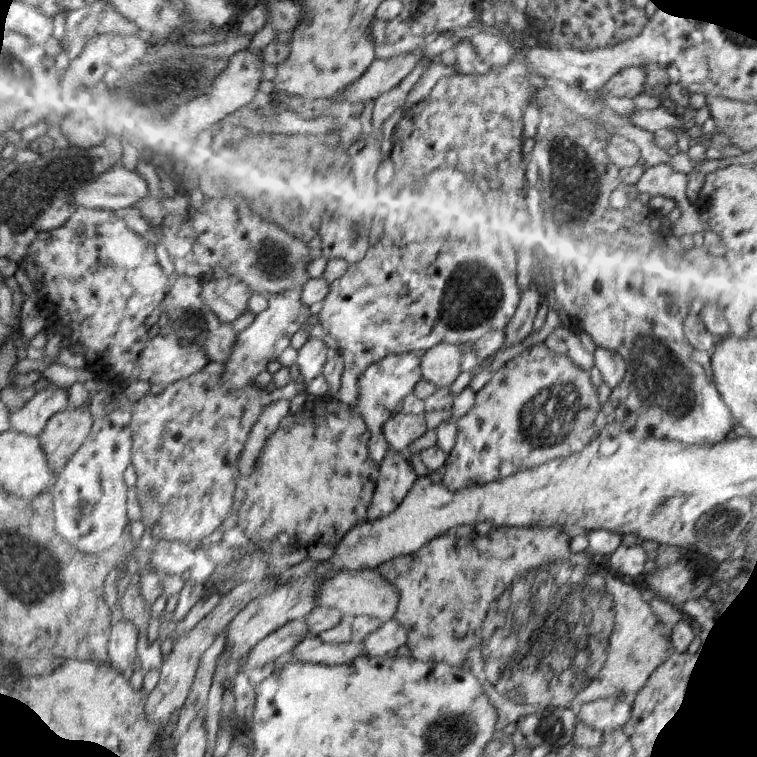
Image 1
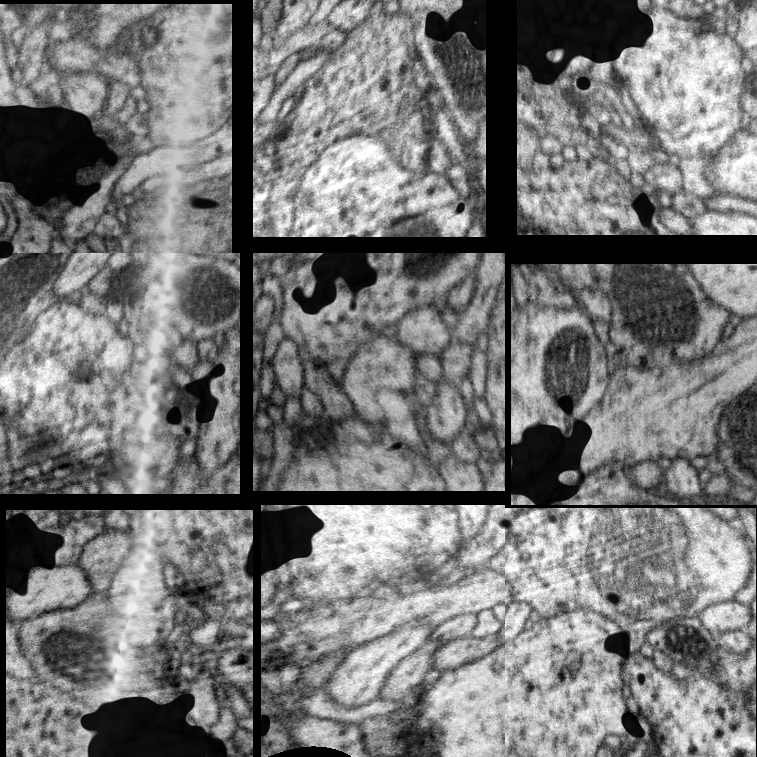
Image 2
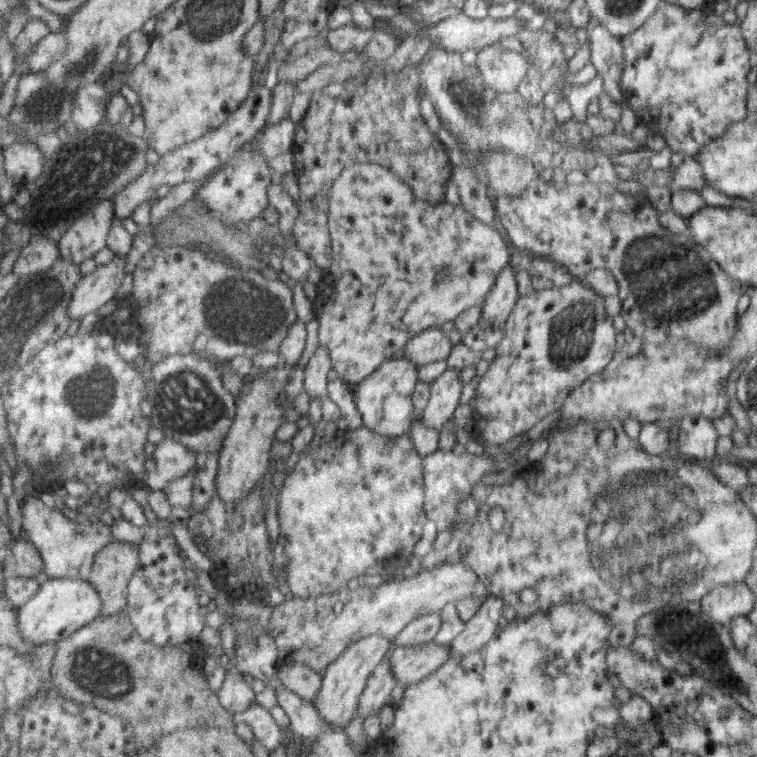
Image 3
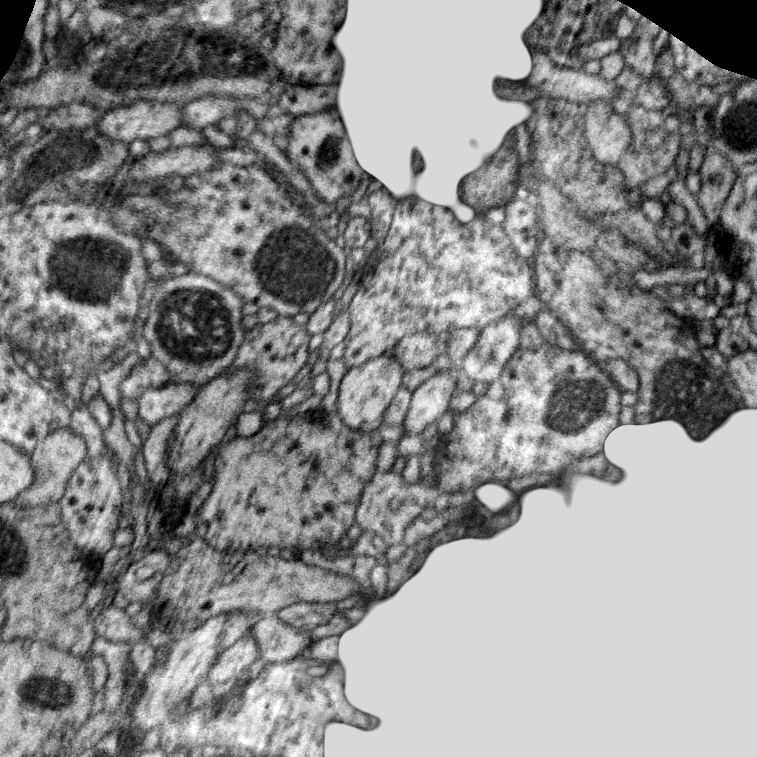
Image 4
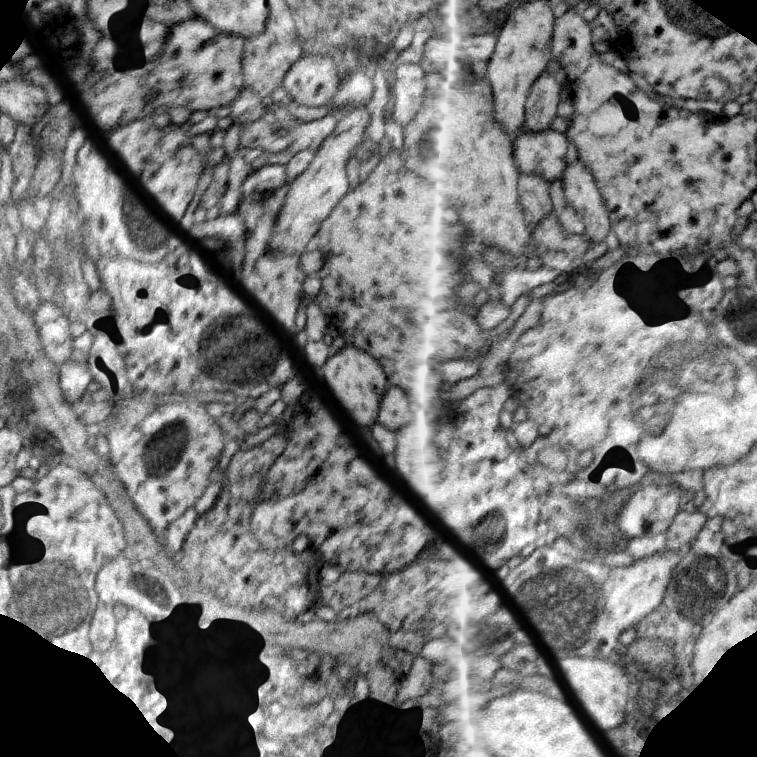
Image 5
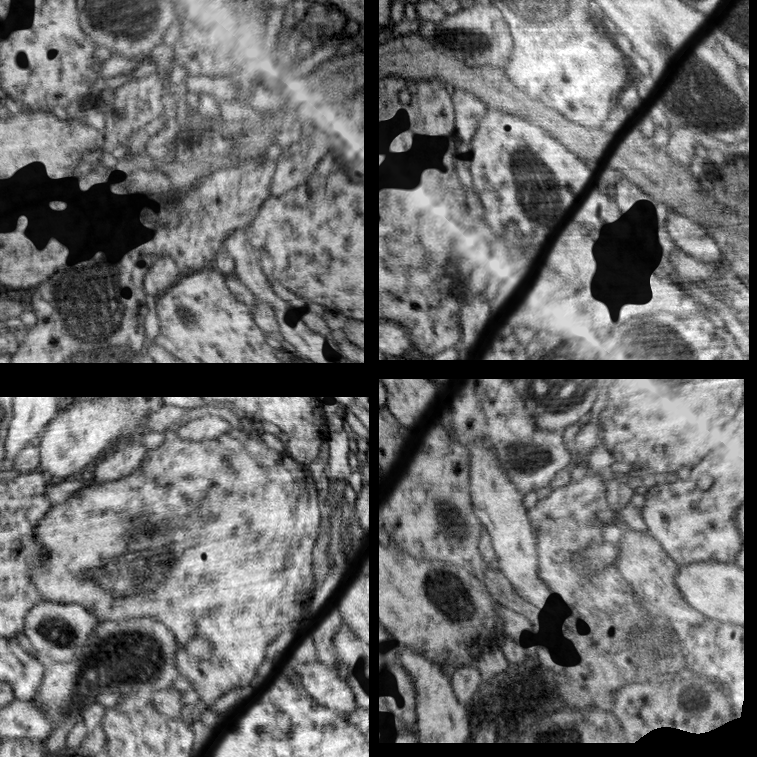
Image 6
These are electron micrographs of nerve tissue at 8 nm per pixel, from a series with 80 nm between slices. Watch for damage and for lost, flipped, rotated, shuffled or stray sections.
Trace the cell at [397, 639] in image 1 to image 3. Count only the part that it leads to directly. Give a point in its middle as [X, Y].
[478, 630]

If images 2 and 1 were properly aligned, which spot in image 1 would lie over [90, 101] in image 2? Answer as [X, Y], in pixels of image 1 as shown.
[210, 22]

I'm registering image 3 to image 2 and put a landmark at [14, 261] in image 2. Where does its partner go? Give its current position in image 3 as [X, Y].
[18, 292]

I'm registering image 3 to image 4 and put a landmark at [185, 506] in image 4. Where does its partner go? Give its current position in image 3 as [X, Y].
[255, 567]

